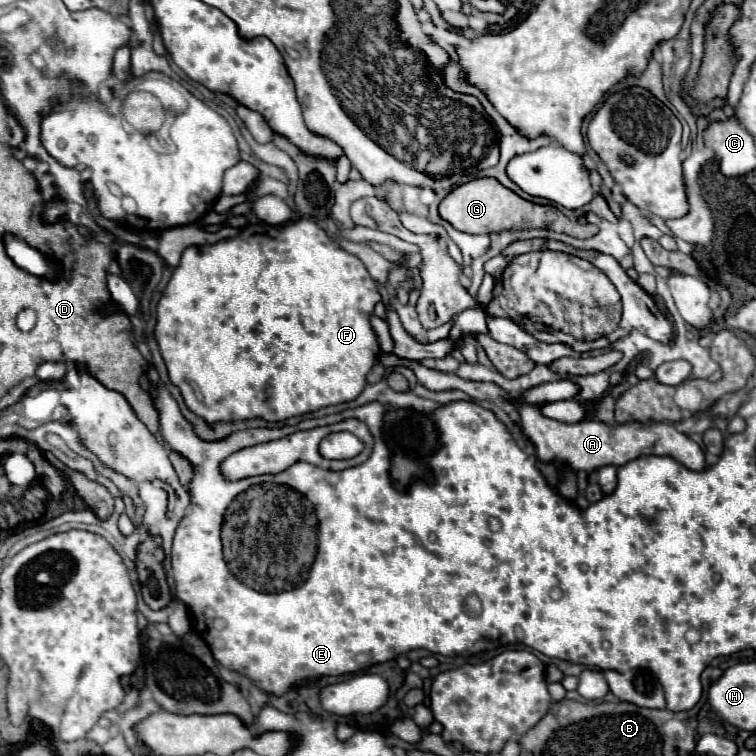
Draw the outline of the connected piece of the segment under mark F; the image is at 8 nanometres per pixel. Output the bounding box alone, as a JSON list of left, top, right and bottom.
[154,219,382,425]

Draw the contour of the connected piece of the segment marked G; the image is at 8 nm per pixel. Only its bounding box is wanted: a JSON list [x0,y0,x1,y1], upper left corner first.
[438,179,598,239]

